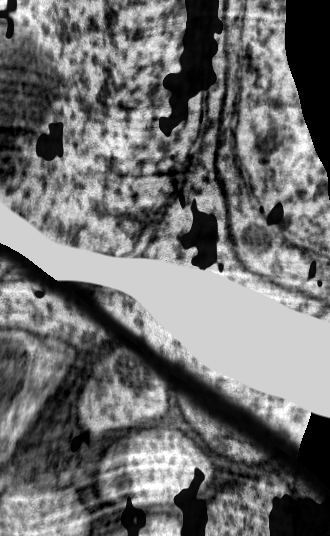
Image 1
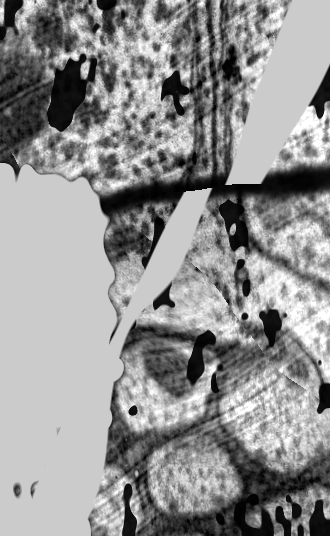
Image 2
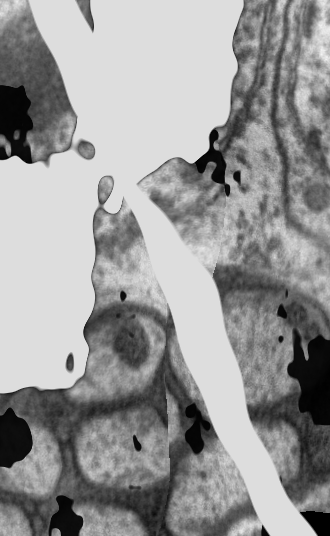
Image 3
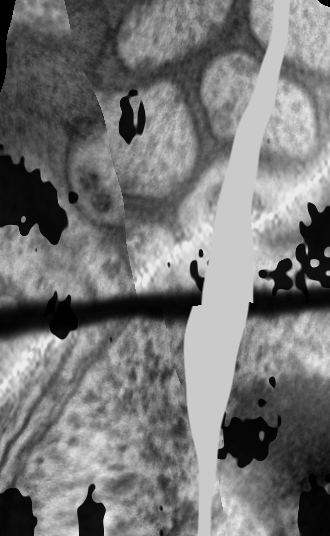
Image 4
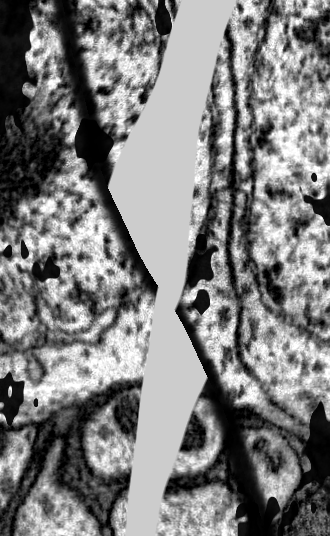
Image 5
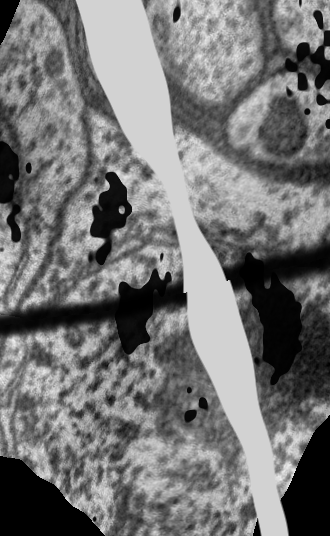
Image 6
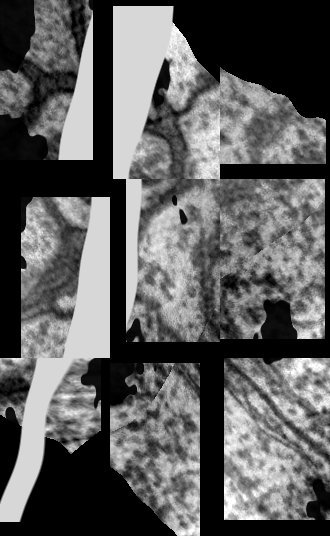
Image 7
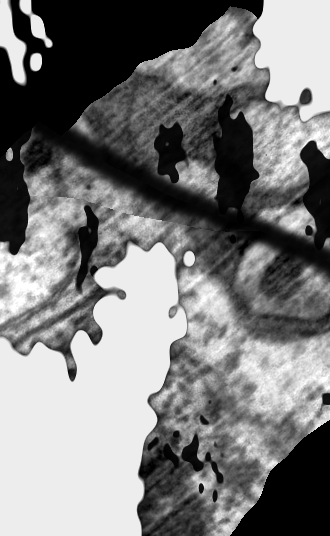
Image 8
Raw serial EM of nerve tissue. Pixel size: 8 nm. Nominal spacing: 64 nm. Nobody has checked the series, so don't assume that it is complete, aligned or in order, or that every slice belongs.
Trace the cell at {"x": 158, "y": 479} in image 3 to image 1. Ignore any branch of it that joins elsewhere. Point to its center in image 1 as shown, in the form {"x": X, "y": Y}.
{"x": 154, "y": 465}

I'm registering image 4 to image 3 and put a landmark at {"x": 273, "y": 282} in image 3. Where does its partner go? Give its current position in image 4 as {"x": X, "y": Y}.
{"x": 119, "y": 232}

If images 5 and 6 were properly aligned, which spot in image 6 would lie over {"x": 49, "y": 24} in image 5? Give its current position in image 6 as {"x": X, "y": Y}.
{"x": 124, "y": 483}

